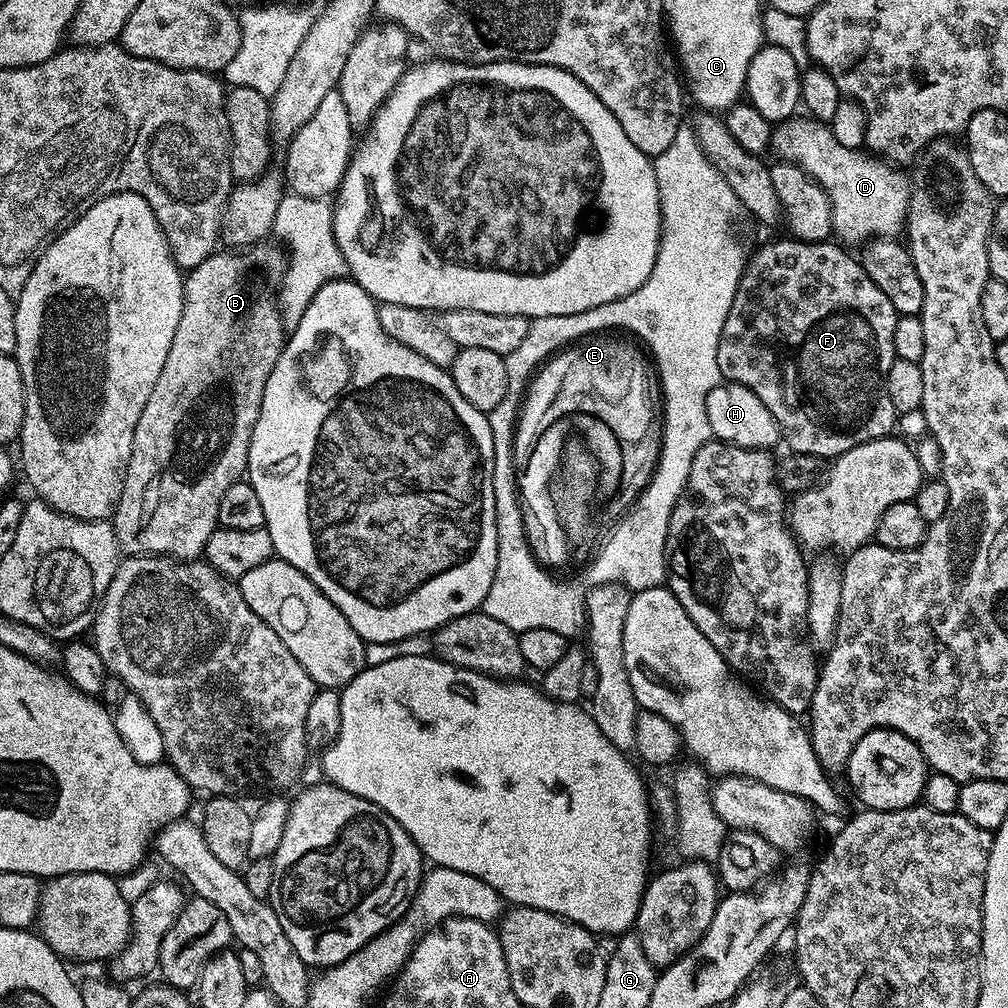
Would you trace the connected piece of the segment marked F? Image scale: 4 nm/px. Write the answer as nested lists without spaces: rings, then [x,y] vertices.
[[[787,239],[772,240],[769,244],[762,245],[753,256],[751,253],[747,257],[744,273],[734,294],[734,302],[730,306],[730,314],[726,314],[726,322],[722,326],[718,342],[718,370],[725,381],[746,386],[754,390],[758,398],[762,398],[762,406],[770,410],[780,427],[783,443],[788,443],[792,452],[835,458],[854,446],[862,446],[871,440],[893,435],[895,428],[892,427],[898,420],[898,414],[894,410],[894,402],[890,402],[890,390],[886,390],[886,374],[890,374],[890,366],[898,358],[894,350],[894,326],[898,313],[894,310],[890,298],[886,298],[886,294],[882,294],[882,290],[878,290],[878,286],[870,282],[870,274],[866,274],[855,255],[848,253],[851,251],[847,247],[839,243],[832,244],[833,242],[809,244],[806,240]]]

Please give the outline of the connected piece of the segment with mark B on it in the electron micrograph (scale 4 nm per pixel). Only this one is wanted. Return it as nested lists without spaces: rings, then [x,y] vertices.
[[[261,242],[258,244],[250,244],[241,247],[239,250],[217,250],[212,253],[210,258],[206,258],[206,262],[202,262],[198,266],[187,269],[184,278],[184,301],[182,302],[182,318],[178,318],[178,330],[174,330],[174,342],[170,342],[170,354],[166,354],[166,363],[162,366],[162,374],[158,374],[158,382],[154,385],[154,390],[150,393],[150,398],[146,402],[145,408],[142,410],[142,418],[138,418],[138,426],[134,430],[134,450],[130,454],[130,466],[126,470],[126,478],[122,486],[122,498],[118,502],[116,512],[110,521],[114,534],[116,535],[116,543],[121,553],[128,556],[150,556],[153,554],[167,554],[169,557],[175,558],[181,562],[185,560],[198,560],[203,557],[204,547],[210,538],[210,534],[218,527],[216,519],[218,518],[218,505],[222,502],[222,494],[226,494],[226,490],[230,490],[232,484],[237,484],[248,470],[248,451],[250,450],[250,442],[252,441],[252,431],[254,430],[254,422],[258,422],[260,417],[260,407],[262,406],[262,394],[266,390],[266,378],[270,378],[270,370],[274,370],[274,366],[278,362],[278,358],[284,349],[284,341],[286,339],[286,329],[284,319],[280,316],[280,306],[278,303],[278,289],[284,281],[284,272],[288,268],[288,257],[285,249],[279,243]]]

